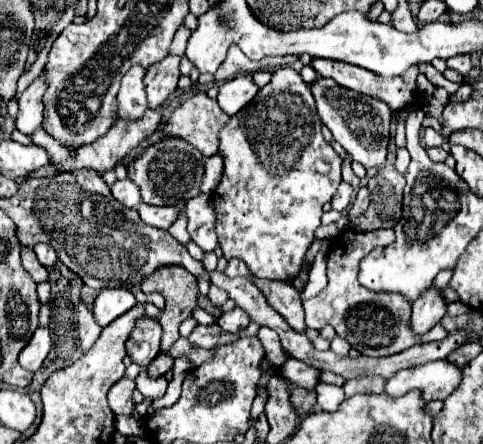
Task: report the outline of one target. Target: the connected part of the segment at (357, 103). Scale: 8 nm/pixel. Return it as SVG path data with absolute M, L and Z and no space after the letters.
M317 78L311 84L311 92L317 102L321 122L331 130L333 138L345 148L345 152L365 168L383 166L389 144L389 122L391 122L389 106L383 100L377 100L375 96L361 96L359 92L343 88L331 78Z

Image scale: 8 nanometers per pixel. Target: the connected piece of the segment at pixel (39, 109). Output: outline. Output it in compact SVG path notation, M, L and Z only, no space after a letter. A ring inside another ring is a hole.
M43 76L35 78L31 86L19 96L19 114L17 114L17 130L23 134L31 134L33 130L41 128L43 122L43 92L47 82Z

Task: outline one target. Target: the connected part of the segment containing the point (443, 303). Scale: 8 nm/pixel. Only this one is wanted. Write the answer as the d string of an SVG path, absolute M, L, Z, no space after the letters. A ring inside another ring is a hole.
M429 286L415 302L413 302L413 316L411 328L415 334L425 334L431 330L443 316L447 314L447 300L437 286Z

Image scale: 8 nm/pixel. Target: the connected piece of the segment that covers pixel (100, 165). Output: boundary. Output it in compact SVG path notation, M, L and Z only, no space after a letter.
M161 108L157 110L149 110L145 112L145 116L141 116L141 120L133 120L133 124L125 124L125 120L117 120L113 124L113 128L109 128L109 132L105 132L105 136L101 136L101 140L95 140L93 144L87 144L83 148L77 150L77 156L73 156L73 160L67 160L65 164L55 164L57 172L73 172L73 170L95 170L99 174L113 170L119 162L125 160L125 156L131 154L133 148L137 148L147 136L151 136L161 124Z

